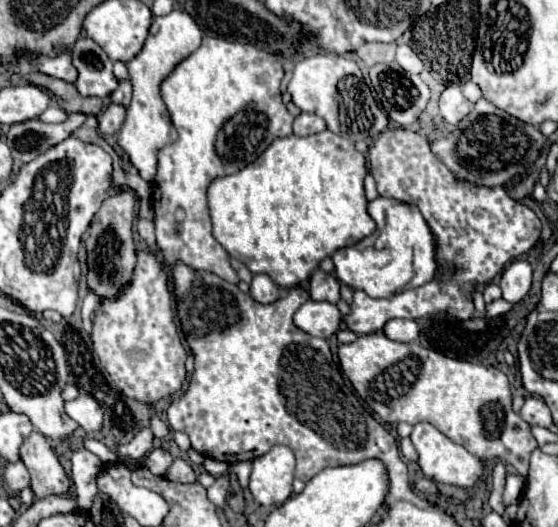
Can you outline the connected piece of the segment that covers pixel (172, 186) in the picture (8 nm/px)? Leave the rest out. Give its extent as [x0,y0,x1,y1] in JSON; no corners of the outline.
[152,36,294,284]

